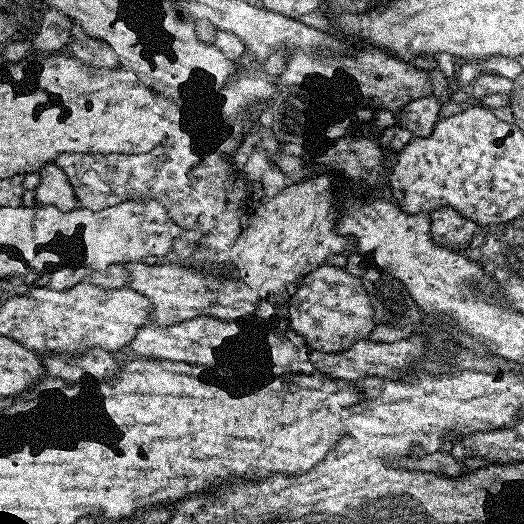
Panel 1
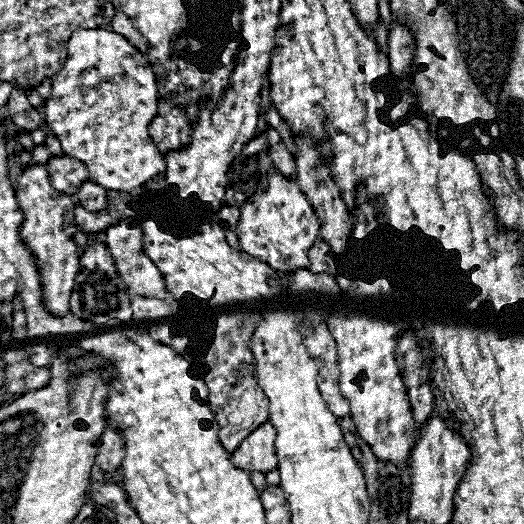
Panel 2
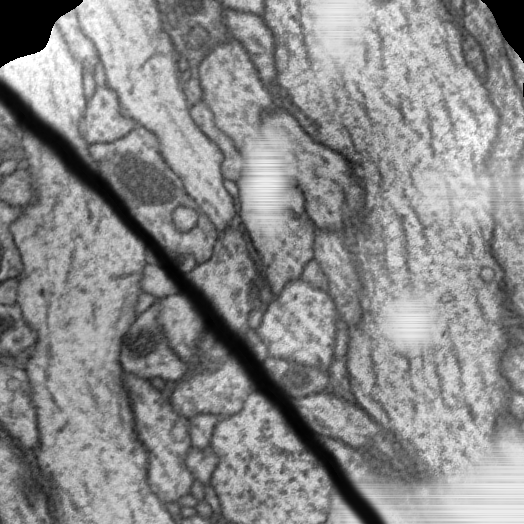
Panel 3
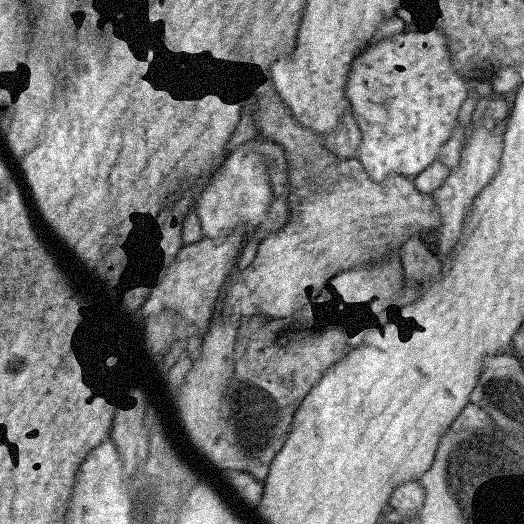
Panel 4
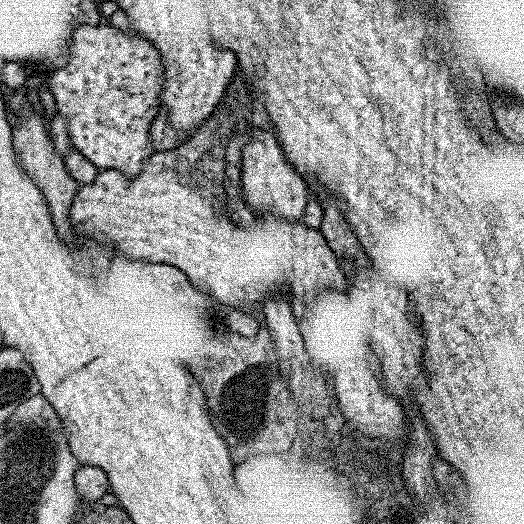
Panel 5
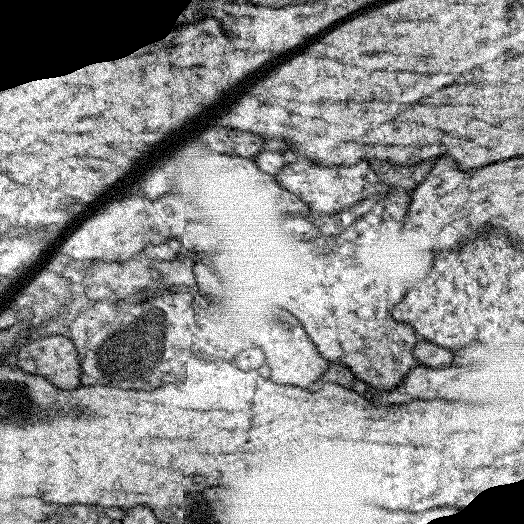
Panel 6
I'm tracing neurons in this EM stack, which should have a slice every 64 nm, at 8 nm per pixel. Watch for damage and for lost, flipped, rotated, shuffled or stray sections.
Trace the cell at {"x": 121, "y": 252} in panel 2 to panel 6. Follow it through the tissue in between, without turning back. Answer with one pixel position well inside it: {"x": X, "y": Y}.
{"x": 287, "y": 350}

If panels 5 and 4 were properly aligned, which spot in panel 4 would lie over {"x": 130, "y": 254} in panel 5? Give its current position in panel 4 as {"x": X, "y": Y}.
{"x": 382, "y": 262}

